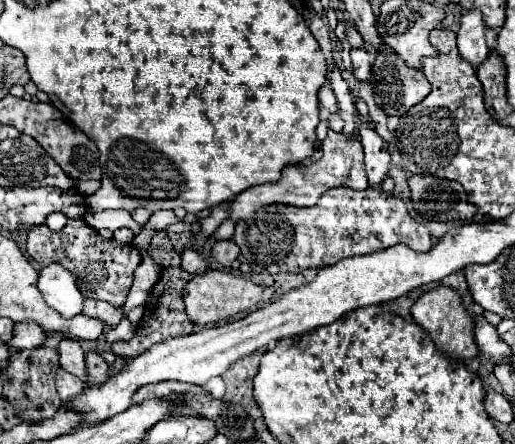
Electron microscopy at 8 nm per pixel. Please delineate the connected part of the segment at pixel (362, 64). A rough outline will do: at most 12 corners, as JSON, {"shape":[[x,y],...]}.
{"shape":[[365,48],[351,50],[353,74],[367,82],[371,56]]}

